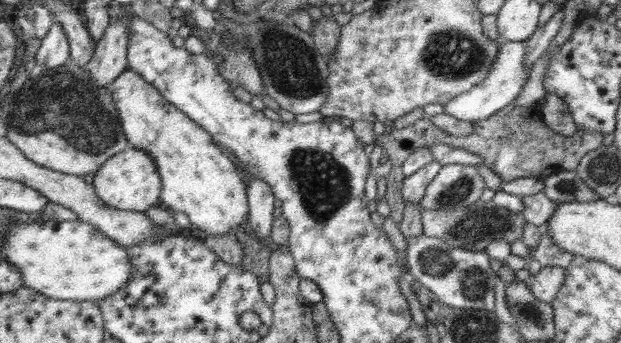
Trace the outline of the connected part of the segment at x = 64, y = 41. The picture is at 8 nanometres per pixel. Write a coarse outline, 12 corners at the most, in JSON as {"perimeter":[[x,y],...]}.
{"perimeter":[[55,21],[42,39],[37,68],[69,61],[69,41]]}

